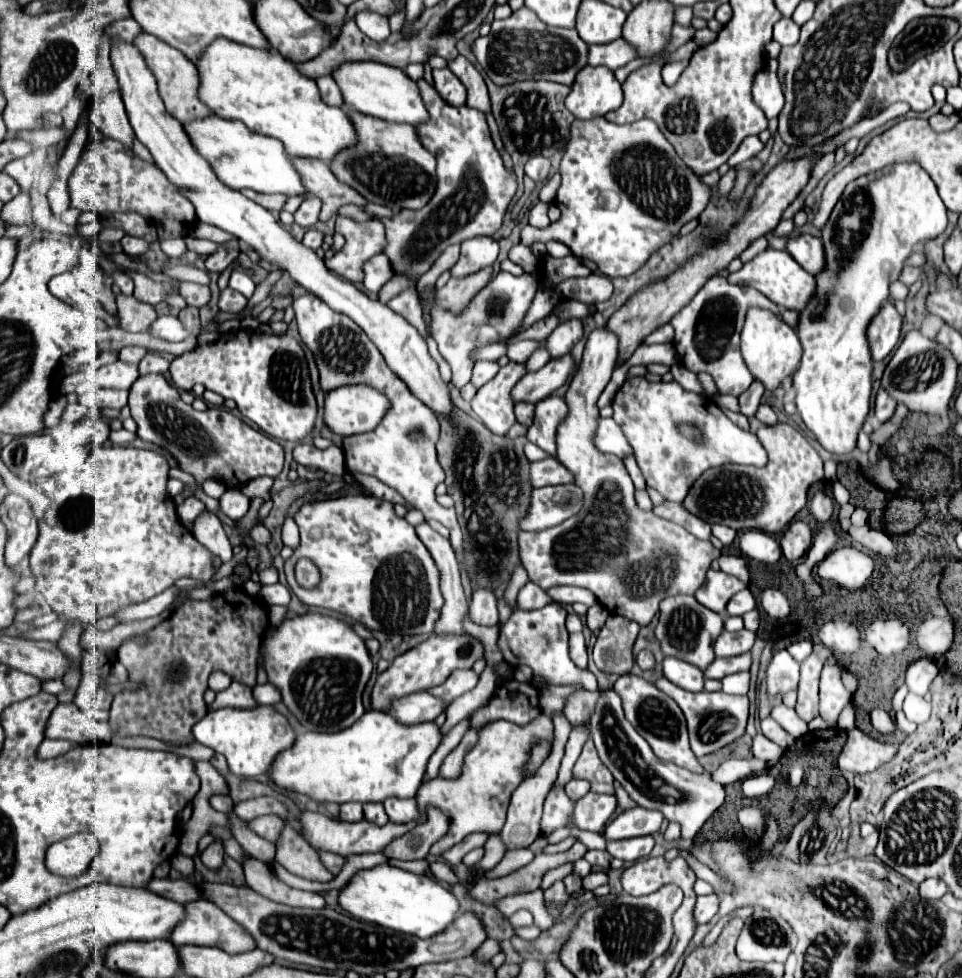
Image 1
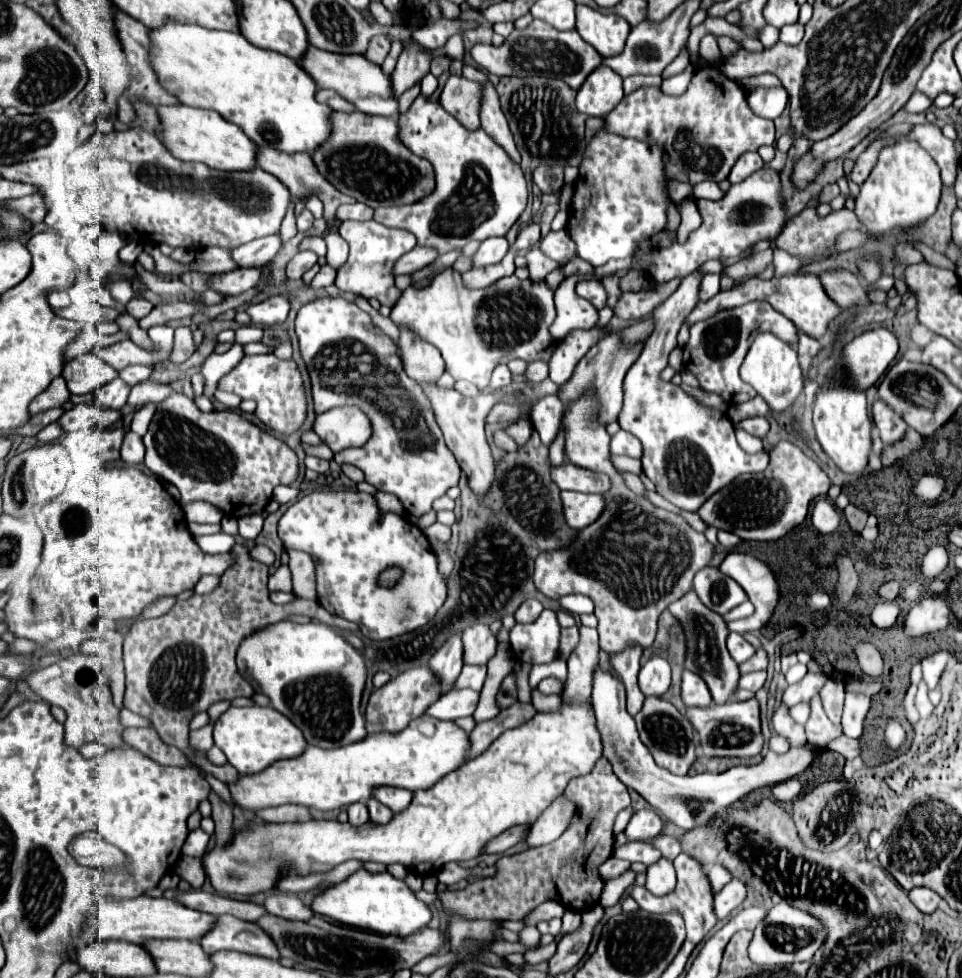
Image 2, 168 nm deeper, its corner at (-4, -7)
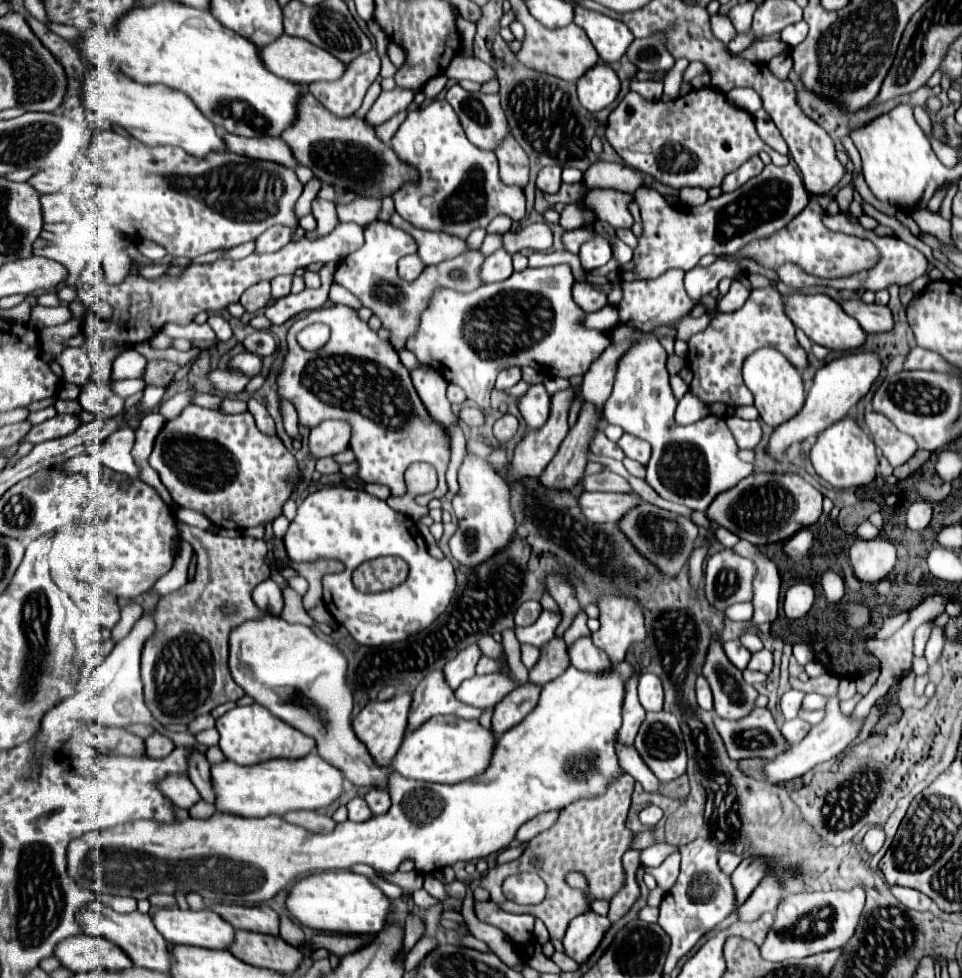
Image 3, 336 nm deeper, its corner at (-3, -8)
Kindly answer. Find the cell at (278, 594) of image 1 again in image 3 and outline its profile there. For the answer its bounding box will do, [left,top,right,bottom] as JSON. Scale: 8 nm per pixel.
[251,580,283,616]

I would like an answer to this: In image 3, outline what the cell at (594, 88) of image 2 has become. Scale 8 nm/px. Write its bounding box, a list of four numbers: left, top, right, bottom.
[577,64,619,112]

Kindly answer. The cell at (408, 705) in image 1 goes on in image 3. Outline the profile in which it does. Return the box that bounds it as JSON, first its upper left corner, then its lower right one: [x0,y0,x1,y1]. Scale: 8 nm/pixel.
[455,674,519,708]

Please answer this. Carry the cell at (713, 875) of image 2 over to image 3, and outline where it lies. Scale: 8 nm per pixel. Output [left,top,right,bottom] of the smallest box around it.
[719,852,741,874]

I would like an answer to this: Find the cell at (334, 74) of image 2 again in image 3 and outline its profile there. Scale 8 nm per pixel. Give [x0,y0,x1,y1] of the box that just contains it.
[259,34,345,86]

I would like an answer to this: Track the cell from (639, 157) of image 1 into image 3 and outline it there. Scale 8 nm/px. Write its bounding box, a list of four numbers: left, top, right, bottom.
[579,234,611,272]

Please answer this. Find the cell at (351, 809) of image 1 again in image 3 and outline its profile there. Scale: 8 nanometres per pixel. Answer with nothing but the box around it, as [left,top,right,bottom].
[347,798,371,822]

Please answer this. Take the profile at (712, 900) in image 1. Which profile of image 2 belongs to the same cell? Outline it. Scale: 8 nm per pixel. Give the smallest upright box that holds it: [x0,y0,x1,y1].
[714,879,746,919]

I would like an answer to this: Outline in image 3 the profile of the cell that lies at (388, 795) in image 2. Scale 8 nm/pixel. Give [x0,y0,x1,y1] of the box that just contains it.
[229,616,387,788]

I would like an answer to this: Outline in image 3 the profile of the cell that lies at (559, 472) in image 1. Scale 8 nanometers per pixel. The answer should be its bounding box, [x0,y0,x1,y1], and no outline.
[583,470,631,492]

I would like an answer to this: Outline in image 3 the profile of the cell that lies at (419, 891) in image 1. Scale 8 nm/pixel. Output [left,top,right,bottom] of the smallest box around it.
[285,870,389,936]

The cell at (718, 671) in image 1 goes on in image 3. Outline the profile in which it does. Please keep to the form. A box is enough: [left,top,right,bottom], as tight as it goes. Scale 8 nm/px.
[749,648,773,674]

